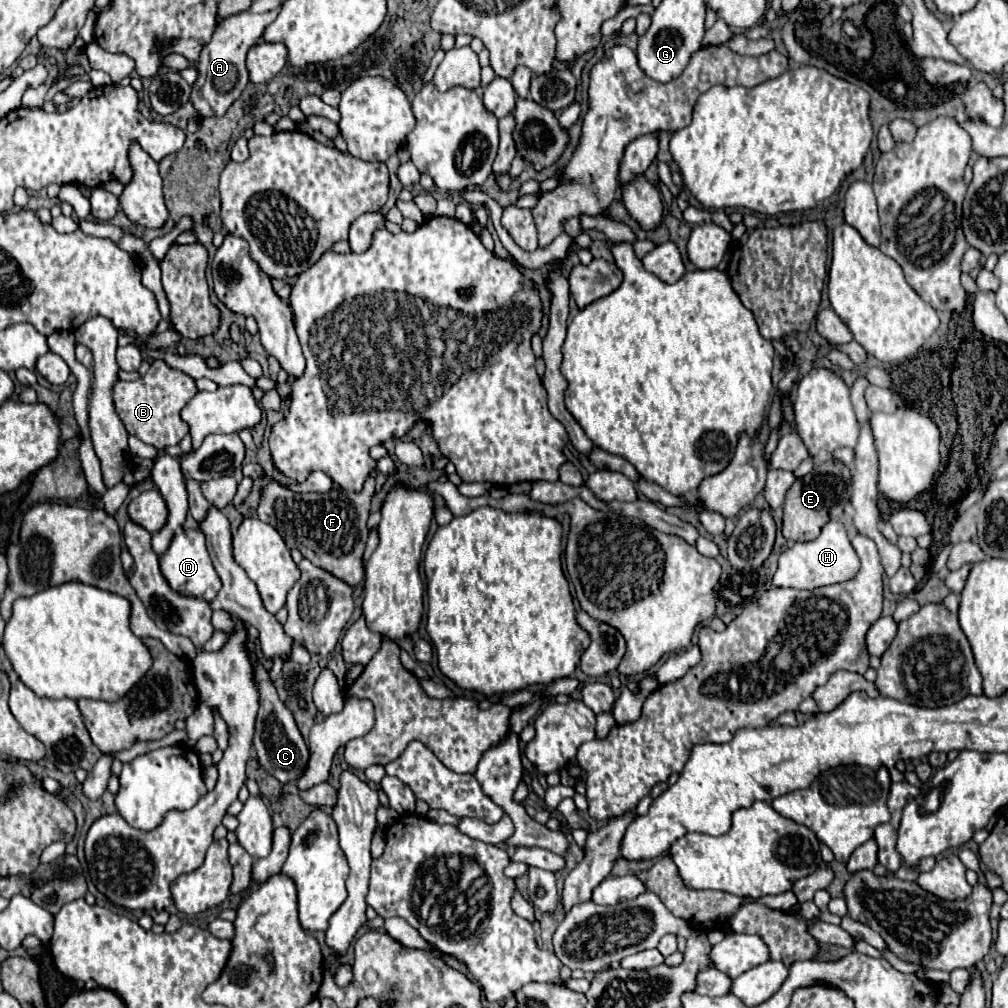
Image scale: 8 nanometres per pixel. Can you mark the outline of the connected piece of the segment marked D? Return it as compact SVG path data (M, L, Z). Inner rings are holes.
M181 530L173 536L167 552L161 556L159 560L161 564L161 572L165 576L165 580L169 582L169 586L183 596L193 596L205 602L211 602L219 588L221 588L221 580L213 568L213 562L209 558L207 546L205 546L205 536L201 530Z

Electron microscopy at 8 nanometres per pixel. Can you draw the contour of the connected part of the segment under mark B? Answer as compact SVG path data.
M153 360L145 376L135 382L119 380L113 388L113 402L129 434L155 448L175 446L189 434L189 424L181 418L183 406L197 394L195 380L185 372L167 366L165 360Z

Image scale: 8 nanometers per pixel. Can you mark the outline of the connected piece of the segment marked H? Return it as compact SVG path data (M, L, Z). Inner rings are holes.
M829 520L821 534L809 542L795 542L779 556L779 568L773 576L773 586L815 590L821 586L831 586L837 582L851 580L859 572L859 556L855 554L847 530L839 520Z

